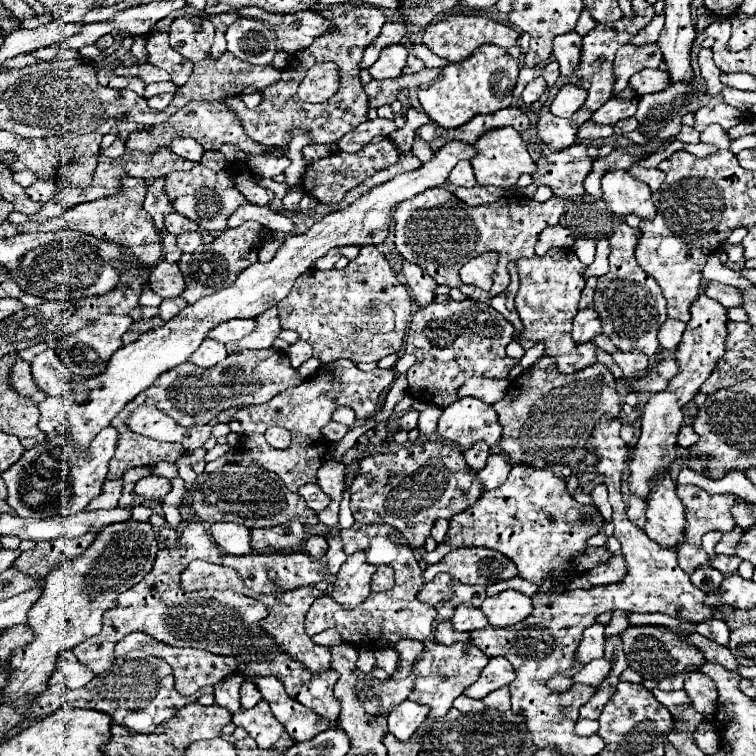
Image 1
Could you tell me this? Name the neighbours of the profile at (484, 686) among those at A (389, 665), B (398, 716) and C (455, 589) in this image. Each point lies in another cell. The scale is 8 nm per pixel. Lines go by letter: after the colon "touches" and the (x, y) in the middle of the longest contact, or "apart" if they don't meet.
A: apart
B: apart
C: apart

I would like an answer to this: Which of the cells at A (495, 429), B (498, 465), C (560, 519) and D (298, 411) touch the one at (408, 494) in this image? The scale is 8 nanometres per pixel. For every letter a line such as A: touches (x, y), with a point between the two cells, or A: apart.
A: touches (454, 446)
B: touches (479, 482)
C: touches (466, 507)
D: apart

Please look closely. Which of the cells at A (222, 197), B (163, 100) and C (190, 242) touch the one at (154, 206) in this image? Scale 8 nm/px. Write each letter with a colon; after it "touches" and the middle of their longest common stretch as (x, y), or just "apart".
A: touches (166, 195)
B: apart
C: apart

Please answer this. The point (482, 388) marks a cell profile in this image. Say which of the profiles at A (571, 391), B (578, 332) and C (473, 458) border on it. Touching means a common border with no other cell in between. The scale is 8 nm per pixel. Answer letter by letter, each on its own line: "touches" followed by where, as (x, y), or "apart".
A: touches (504, 395)
B: apart
C: apart

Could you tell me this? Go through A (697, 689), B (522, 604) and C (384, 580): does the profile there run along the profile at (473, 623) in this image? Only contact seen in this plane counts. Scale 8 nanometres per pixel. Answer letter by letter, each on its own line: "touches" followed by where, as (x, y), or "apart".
A: apart
B: touches (484, 614)
C: apart

